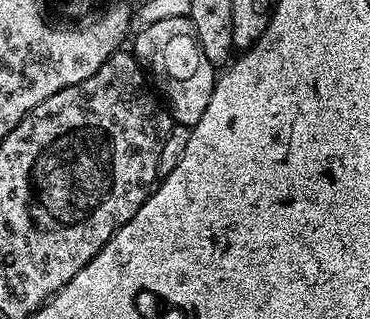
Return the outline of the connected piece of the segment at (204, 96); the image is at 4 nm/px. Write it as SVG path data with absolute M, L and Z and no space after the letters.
M190 17L159 20L138 31L134 38L133 53L165 99L165 109L172 123L195 126L197 120L205 116L205 108L209 108L209 100L215 91L217 70L209 64L205 52L201 52L201 44Z

